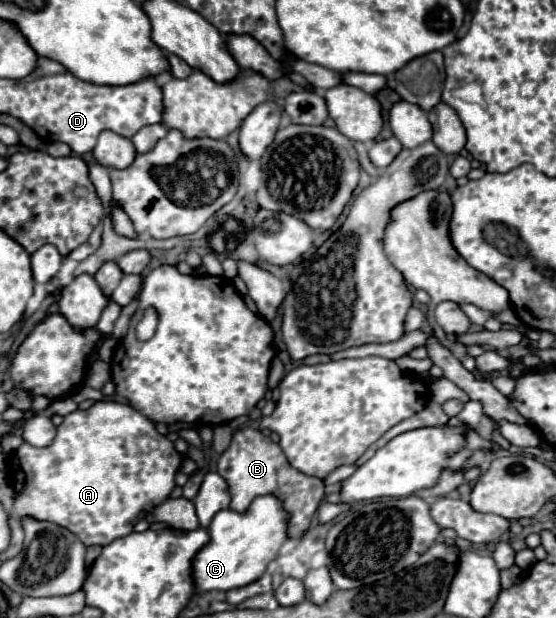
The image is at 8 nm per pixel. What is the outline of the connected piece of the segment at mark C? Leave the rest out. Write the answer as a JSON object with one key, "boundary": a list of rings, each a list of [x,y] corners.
{"boundary":[[[275,494],[257,496],[245,512],[235,512],[231,508],[217,512],[211,520],[211,528],[209,528],[211,540],[209,540],[209,544],[203,546],[201,552],[197,552],[197,556],[193,558],[193,576],[195,576],[197,588],[199,590],[225,590],[227,592],[231,588],[247,586],[247,584],[259,580],[263,576],[267,564],[277,558],[279,548],[289,538],[289,534],[287,534],[289,520],[291,520],[291,514],[283,508],[283,502]]]}

